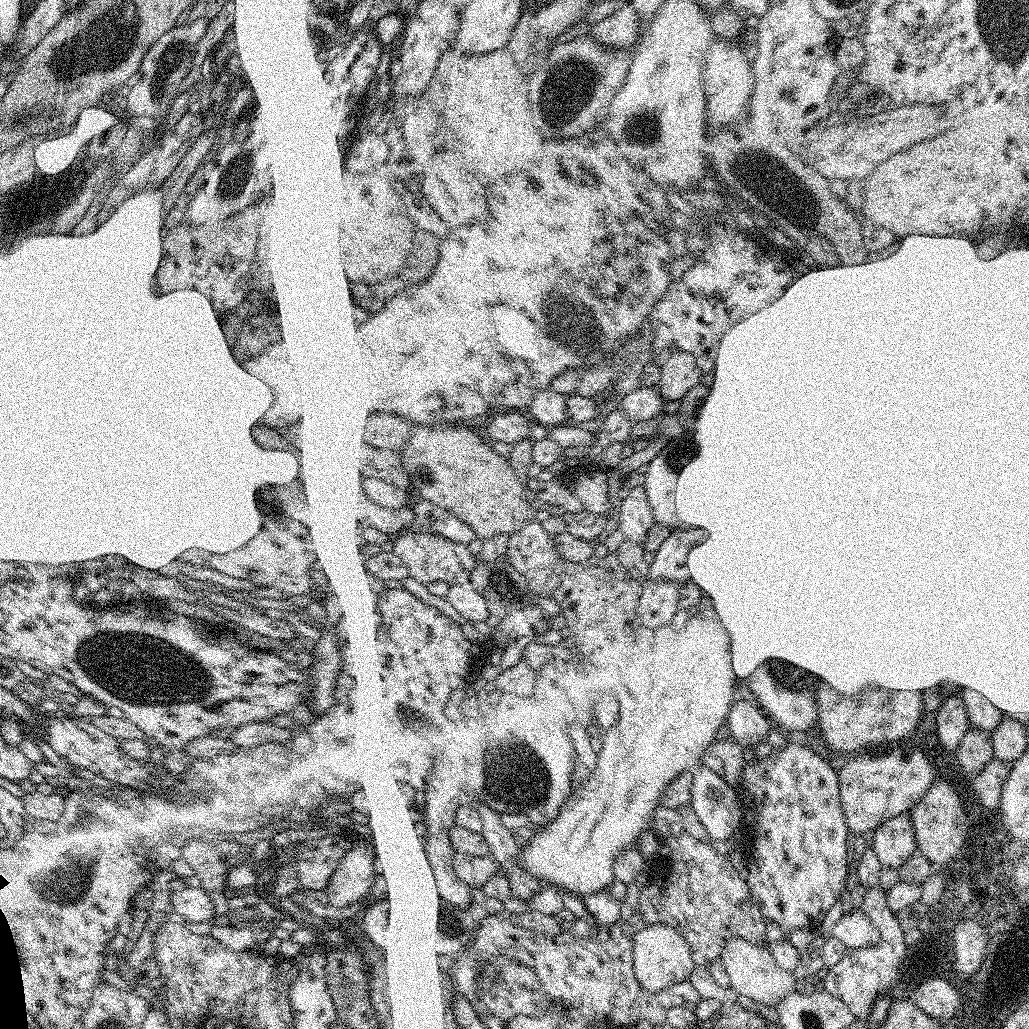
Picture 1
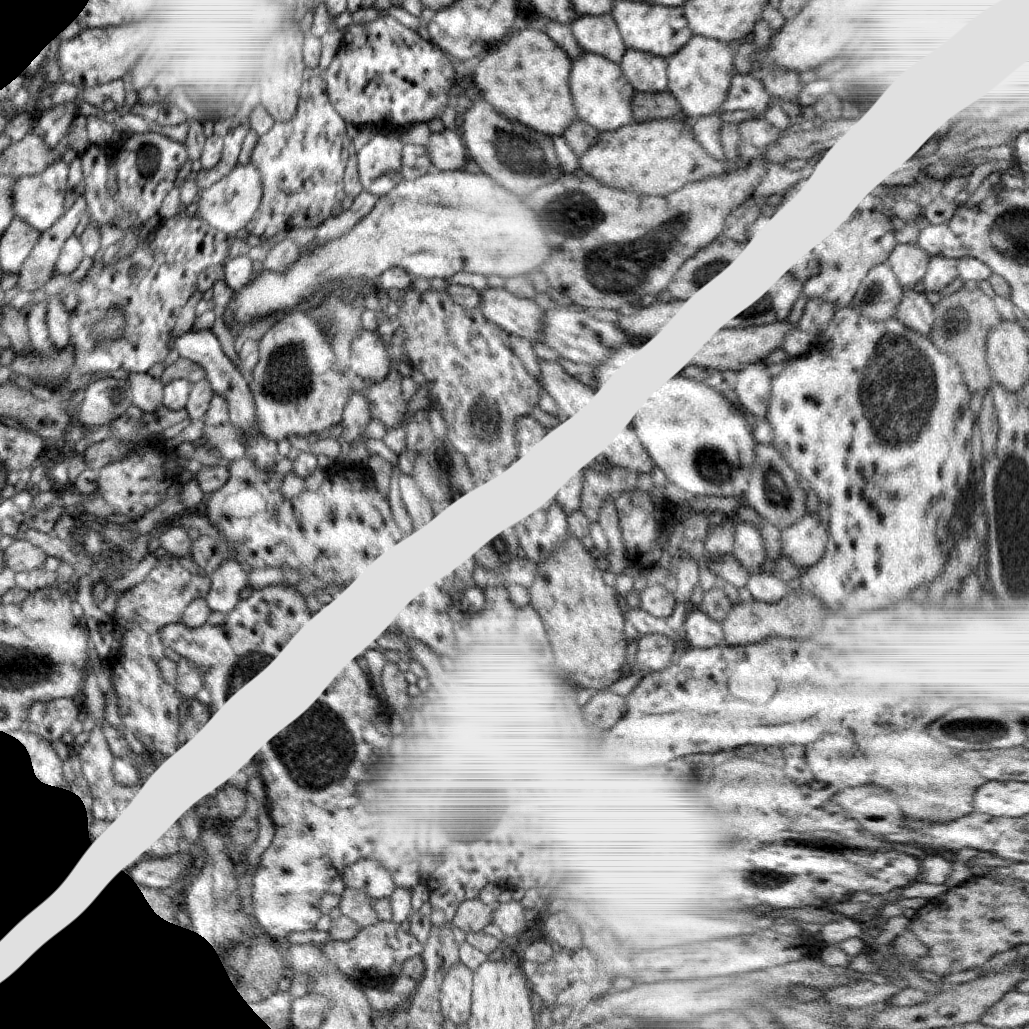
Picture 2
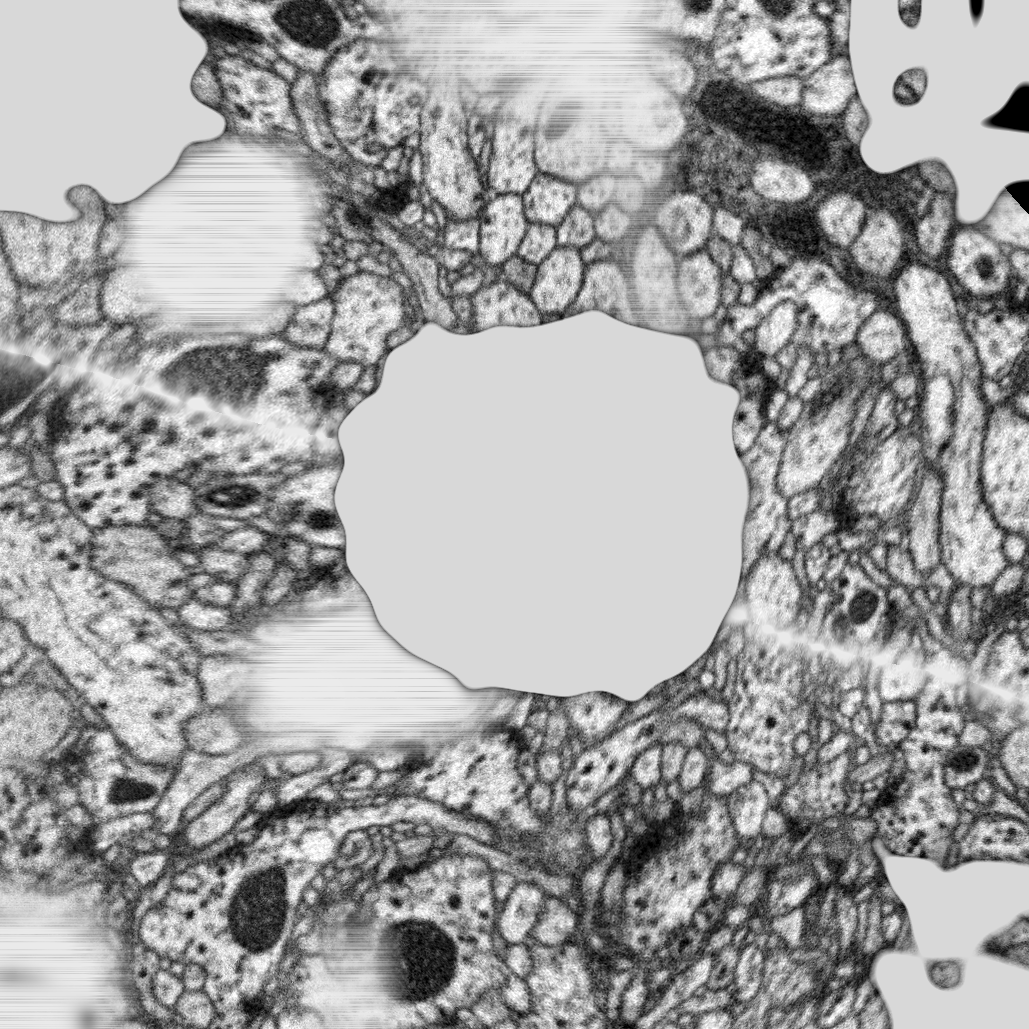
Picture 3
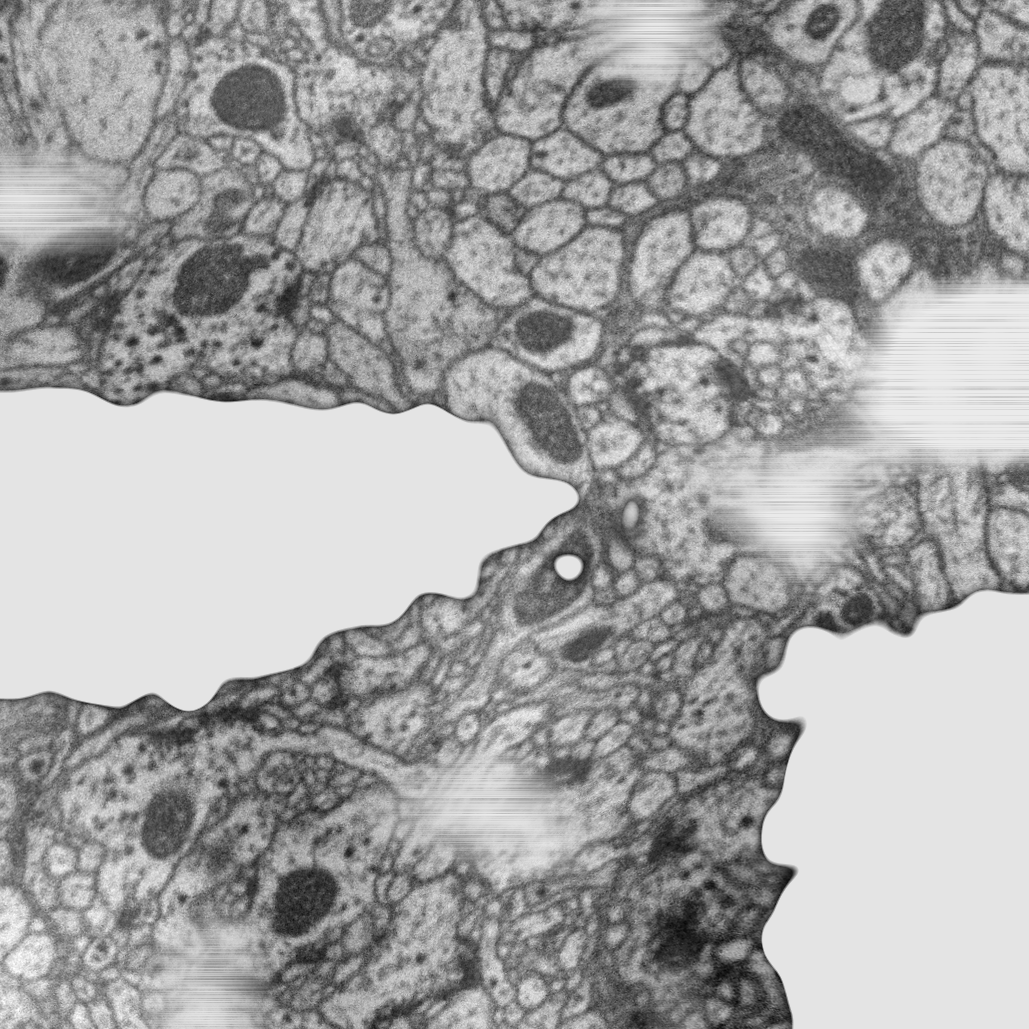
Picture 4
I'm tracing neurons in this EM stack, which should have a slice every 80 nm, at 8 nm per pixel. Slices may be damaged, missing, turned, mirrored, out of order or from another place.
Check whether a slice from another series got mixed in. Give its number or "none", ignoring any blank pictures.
none

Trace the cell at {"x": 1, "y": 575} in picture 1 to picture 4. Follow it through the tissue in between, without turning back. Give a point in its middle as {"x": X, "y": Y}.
{"x": 249, "y": 827}

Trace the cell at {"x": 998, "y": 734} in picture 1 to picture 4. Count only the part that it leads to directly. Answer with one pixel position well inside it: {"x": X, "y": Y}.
{"x": 673, "y": 148}

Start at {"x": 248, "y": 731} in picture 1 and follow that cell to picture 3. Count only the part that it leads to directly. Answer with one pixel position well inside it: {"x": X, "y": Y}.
{"x": 525, "y": 901}

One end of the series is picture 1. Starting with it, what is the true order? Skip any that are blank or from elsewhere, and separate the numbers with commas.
1, 2, 3, 4

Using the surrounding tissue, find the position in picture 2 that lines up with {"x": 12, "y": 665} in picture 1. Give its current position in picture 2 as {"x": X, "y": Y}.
{"x": 260, "y": 832}

